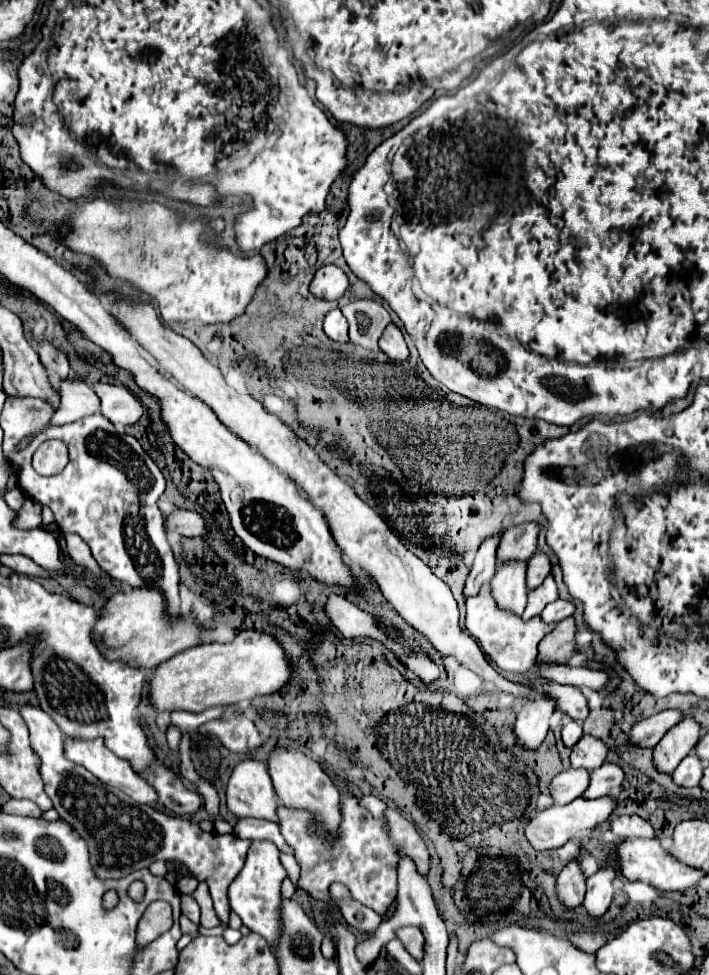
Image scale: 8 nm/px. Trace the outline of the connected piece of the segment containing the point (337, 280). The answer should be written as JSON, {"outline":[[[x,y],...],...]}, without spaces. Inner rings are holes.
{"outline":[[[327,264],[317,270],[317,276],[311,282],[311,292],[323,300],[337,300],[343,296],[347,286],[349,280],[345,272],[333,264]]]}

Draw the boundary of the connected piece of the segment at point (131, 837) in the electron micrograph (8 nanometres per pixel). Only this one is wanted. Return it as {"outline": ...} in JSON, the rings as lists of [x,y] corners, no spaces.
{"outline":[[[31,702],[21,704],[19,706],[19,714],[27,722],[29,736],[31,736],[31,748],[35,750],[35,754],[41,760],[39,774],[43,778],[45,792],[51,798],[53,808],[59,812],[59,816],[65,822],[69,822],[87,840],[89,854],[91,854],[91,864],[93,864],[95,874],[99,878],[123,878],[125,874],[129,874],[129,870],[147,868],[153,860],[165,860],[165,862],[185,864],[193,874],[197,874],[199,880],[207,880],[215,912],[217,912],[219,920],[223,924],[227,924],[227,920],[229,920],[228,887],[231,884],[231,880],[241,872],[251,842],[249,840],[239,840],[233,834],[227,834],[227,836],[203,834],[201,828],[197,824],[191,824],[189,820],[173,818],[169,814],[163,814],[163,812],[155,810],[153,806],[133,802],[121,790],[109,788],[107,784],[99,782],[91,772],[83,770],[83,766],[77,766],[77,764],[69,762],[63,756],[63,732],[59,730],[59,726],[55,726],[55,722],[51,722],[51,716],[47,712],[43,712],[41,706],[35,706]]]}

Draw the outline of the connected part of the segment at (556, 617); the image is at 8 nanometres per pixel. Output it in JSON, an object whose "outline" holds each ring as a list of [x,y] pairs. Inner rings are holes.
{"outline":[[[557,598],[555,602],[551,602],[551,604],[545,606],[545,610],[541,612],[541,618],[545,622],[561,622],[563,618],[573,616],[573,612],[575,612],[575,604],[573,602]]]}

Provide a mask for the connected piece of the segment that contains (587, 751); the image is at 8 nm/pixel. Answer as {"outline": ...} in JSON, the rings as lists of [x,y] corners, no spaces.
{"outline":[[[583,736],[571,752],[571,764],[573,768],[587,768],[587,770],[595,770],[603,764],[605,756],[607,756],[607,746],[603,740],[593,738],[593,736]]]}

